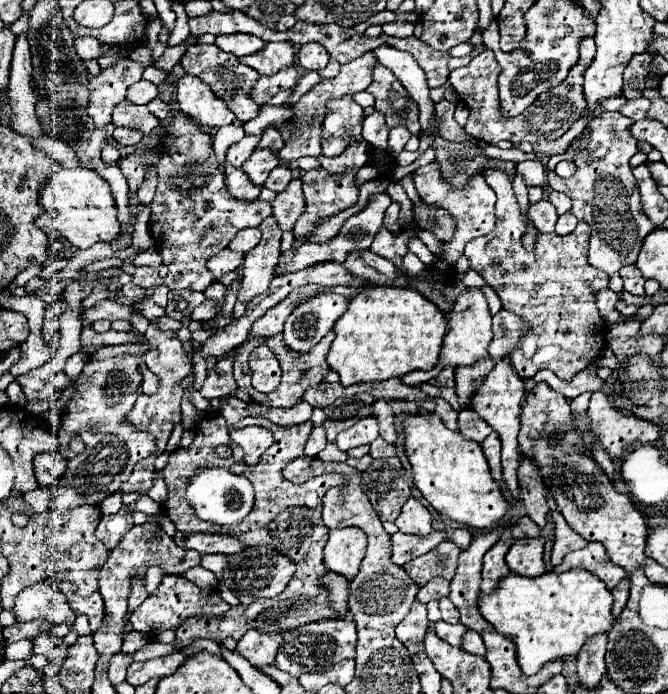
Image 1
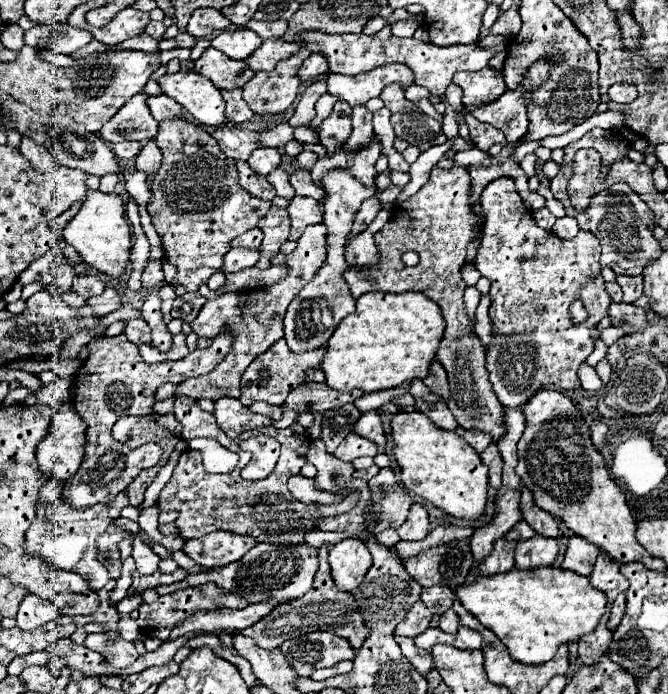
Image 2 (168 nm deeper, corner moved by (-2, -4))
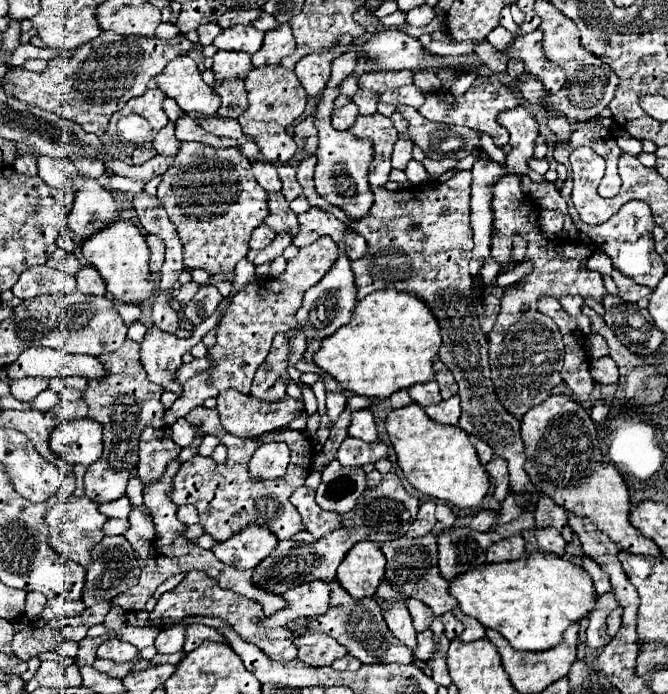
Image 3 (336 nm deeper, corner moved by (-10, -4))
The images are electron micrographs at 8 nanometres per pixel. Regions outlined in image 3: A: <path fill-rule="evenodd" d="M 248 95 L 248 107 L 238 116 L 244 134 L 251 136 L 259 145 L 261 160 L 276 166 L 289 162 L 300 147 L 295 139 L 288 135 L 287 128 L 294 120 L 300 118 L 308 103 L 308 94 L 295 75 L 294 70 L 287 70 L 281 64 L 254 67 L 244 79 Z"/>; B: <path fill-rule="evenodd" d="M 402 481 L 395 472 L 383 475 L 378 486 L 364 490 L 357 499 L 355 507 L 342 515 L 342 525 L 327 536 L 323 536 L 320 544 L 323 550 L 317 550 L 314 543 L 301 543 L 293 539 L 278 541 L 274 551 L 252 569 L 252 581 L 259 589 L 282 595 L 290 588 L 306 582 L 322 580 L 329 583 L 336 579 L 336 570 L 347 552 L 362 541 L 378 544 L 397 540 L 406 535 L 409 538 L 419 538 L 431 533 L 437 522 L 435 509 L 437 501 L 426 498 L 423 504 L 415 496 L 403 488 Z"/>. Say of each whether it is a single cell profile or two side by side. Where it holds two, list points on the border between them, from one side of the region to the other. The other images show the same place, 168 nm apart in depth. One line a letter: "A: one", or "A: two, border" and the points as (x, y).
A: one
B: two, border (420, 503), (414, 520), (406, 530), (406, 534)

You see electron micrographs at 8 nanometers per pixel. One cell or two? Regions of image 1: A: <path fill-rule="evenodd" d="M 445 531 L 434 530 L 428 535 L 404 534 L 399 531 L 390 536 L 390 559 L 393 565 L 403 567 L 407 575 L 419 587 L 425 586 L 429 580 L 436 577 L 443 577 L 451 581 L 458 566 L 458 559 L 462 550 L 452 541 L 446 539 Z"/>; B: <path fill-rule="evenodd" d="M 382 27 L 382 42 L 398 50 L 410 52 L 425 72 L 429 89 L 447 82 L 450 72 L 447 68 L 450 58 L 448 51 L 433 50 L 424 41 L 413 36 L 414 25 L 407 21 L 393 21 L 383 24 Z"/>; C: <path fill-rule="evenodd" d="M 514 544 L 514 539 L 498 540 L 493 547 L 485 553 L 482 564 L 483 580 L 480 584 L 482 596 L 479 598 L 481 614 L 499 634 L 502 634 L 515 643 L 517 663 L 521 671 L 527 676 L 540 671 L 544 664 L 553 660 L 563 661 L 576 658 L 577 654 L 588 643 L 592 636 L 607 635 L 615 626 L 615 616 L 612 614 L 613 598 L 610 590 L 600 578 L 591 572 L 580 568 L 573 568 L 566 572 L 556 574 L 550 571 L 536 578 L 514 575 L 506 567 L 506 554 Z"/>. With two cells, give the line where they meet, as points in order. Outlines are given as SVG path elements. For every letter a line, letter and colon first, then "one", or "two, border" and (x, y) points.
A: two, border (445, 539), (432, 549), (401, 566)
B: two, border (384, 36), (398, 37), (412, 36)
C: two, border (509, 572), (498, 582), (491, 593), (482, 595)

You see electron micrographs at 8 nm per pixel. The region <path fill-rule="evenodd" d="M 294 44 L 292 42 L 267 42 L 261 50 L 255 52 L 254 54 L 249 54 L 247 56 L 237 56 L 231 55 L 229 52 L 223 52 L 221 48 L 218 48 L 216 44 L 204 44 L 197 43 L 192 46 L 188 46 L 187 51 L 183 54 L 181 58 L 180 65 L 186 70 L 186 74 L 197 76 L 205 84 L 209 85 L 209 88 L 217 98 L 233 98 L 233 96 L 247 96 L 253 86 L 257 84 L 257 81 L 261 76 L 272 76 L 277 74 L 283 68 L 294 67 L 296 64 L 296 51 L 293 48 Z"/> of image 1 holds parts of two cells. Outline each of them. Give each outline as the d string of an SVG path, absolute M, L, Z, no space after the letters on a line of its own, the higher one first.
M267 42L261 50L254 54L241 56L239 61L250 66L261 76L272 76L283 68L294 67L296 51L292 42Z
M197 43L188 46L180 62L180 65L186 70L186 74L197 76L205 84L208 84L211 92L217 98L247 96L261 78L261 75L254 71L253 68L241 64L237 56L231 55L229 52L223 52L216 44Z

